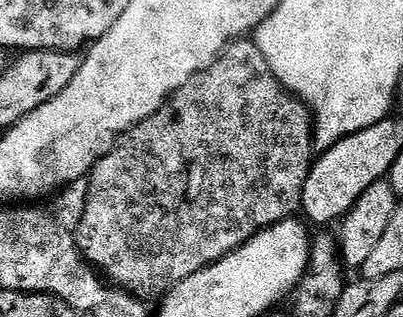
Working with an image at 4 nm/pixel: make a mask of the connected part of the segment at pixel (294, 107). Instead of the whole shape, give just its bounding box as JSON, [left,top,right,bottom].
[77,40,313,300]

